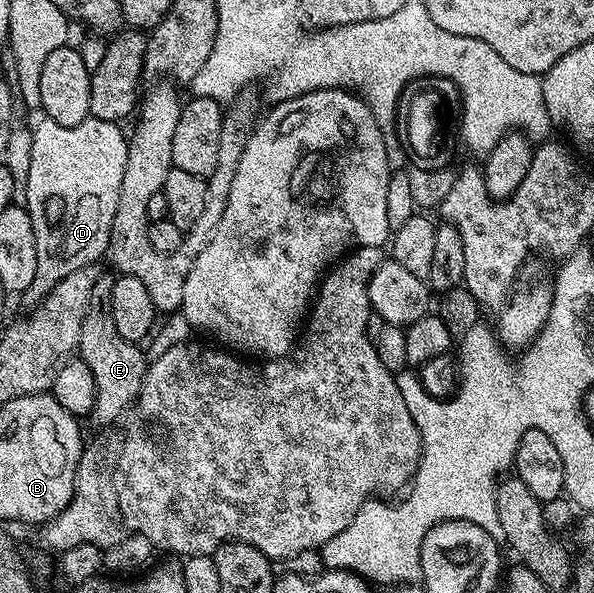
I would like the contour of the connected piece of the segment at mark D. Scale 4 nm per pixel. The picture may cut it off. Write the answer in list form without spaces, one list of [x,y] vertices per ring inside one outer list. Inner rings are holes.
[[[90,117],[70,127],[47,118],[42,118],[40,122],[33,131],[27,179],[23,181],[23,203],[31,217],[37,250],[35,277],[19,297],[27,309],[42,303],[47,293],[51,293],[51,289],[63,281],[63,277],[75,273],[75,269],[94,266],[98,262],[96,259],[108,252],[111,221],[115,217],[115,205],[119,205],[120,186],[129,149],[126,132],[121,132],[122,128],[111,121]]]

